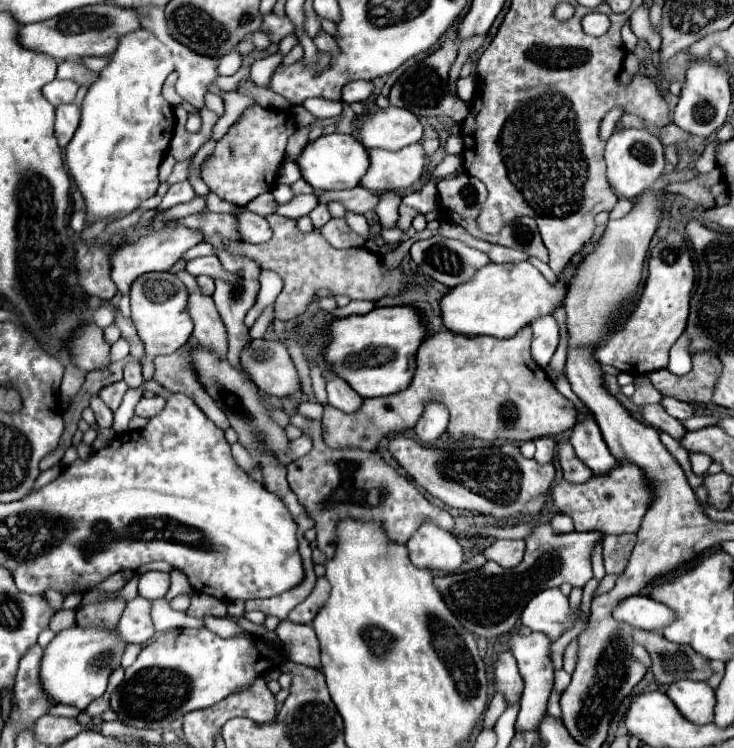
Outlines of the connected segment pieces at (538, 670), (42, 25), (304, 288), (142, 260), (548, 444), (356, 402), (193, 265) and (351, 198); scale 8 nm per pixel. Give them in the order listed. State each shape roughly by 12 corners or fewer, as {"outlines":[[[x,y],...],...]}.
{"outlines":[[[509,634],[525,682],[515,732],[537,730],[553,690],[549,638]],[[93,4],[21,26],[19,44],[57,60],[109,56],[135,10]],[[265,216],[265,244],[225,240],[283,280],[275,318],[293,320],[319,288],[381,300],[407,286],[377,254],[337,250],[319,228]],[[155,230],[113,254],[121,294],[147,272],[169,270],[199,244],[195,230]],[[537,438],[535,460],[547,464],[555,456],[557,442],[553,438]],[[331,372],[327,380],[329,404],[351,414],[363,398]],[[201,256],[187,262],[191,276],[227,278],[239,282],[237,276],[221,268],[217,256]],[[361,186],[321,192],[319,202],[341,200],[347,210],[365,214],[377,208],[379,194]]]}

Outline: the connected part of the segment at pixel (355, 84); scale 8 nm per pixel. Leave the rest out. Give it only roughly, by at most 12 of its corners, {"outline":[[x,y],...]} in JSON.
{"outline":[[355,80],[342,88],[341,99],[365,102],[373,94],[371,81]]}

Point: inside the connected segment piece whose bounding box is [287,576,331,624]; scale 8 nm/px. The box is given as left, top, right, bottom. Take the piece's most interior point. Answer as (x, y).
(306, 611)

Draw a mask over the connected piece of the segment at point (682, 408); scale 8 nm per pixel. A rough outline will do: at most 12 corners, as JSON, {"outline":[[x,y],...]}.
{"outline":[[663,396],[661,406],[677,420],[693,416],[685,402]]}

